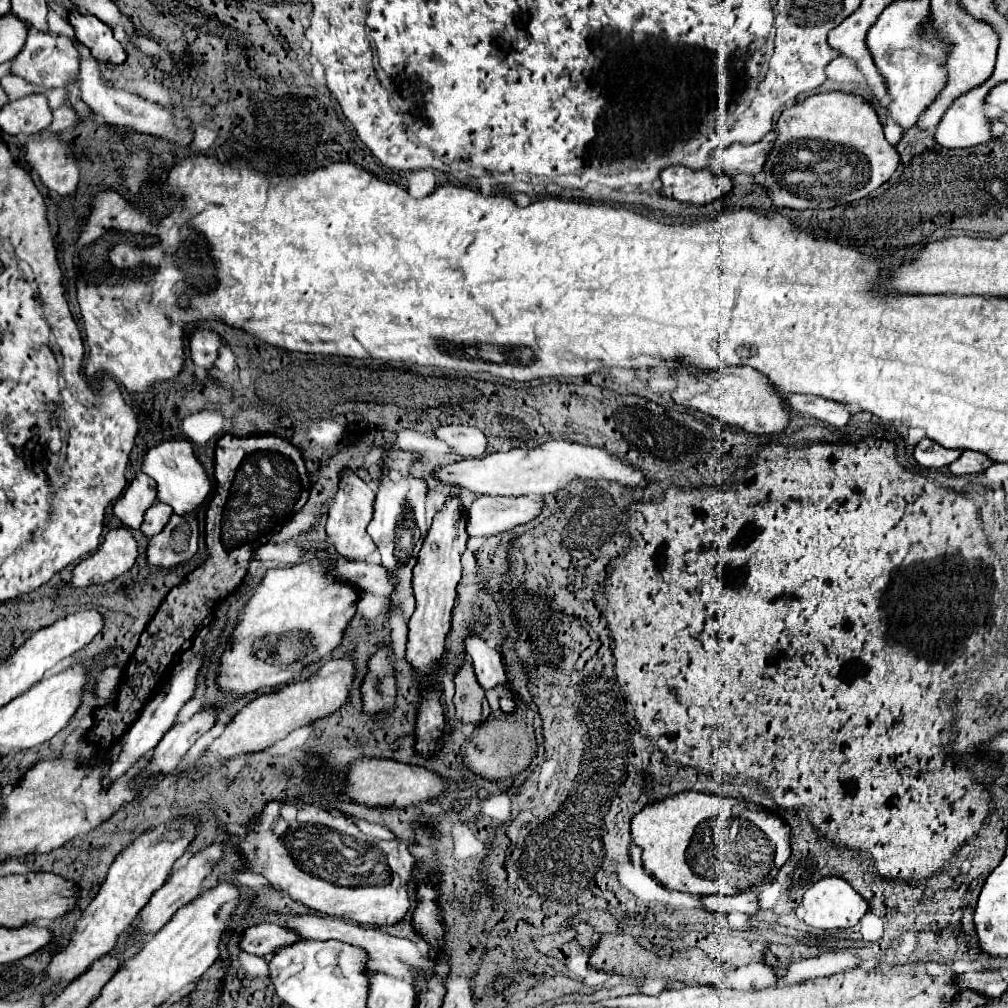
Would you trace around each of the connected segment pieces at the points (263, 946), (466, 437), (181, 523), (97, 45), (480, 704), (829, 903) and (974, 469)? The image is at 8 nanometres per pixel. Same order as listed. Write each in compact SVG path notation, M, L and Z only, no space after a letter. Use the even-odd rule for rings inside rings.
M264 921L264 923L254 925L244 931L240 947L246 953L264 957L268 953L274 955L274 951L278 951L282 947L290 947L290 943L298 943L298 939L304 939L304 937L300 937L298 933L294 933L288 927Z
M444 425L434 435L462 457L482 457L488 443L486 435L472 425Z
M172 513L164 531L154 535L148 545L148 563L160 567L176 567L196 555L198 519L194 513Z
M70 11L68 13L68 21L74 27L76 41L86 45L98 61L124 63L126 51L114 39L110 27L106 27L102 21L94 19L92 15L78 13L78 11Z
M466 663L456 673L456 693L454 693L454 707L456 717L462 723L480 725L490 717L490 705L486 701L484 689L478 685L474 669L470 663Z
M824 877L804 893L804 921L816 929L846 929L854 927L868 911L868 901L858 895L842 877Z
M964 451L958 461L950 465L950 471L954 475L966 475L966 473L982 473L986 471L994 461L988 455L982 455L980 451Z

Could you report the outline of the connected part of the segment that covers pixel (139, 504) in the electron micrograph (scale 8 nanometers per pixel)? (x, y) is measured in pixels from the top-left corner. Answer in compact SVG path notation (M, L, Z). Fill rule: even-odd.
M140 473L114 503L114 513L132 529L140 529L146 509L156 501L156 483L148 475Z

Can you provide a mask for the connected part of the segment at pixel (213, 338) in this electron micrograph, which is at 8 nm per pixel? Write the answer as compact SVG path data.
M194 329L188 339L192 361L204 369L214 367L220 345L222 345L222 339L218 337L216 331L210 331L210 329Z

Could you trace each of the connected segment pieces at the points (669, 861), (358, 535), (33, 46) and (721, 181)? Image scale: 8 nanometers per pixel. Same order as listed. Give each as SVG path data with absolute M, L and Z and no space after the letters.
M682 791L674 797L666 797L660 799L658 803L650 803L650 807L638 811L638 815L634 815L632 819L632 839L636 845L644 849L642 855L644 867L652 873L652 877L658 883L682 893L706 895L706 897L698 897L700 905L706 911L720 911L720 913L738 911L738 913L754 915L758 911L758 899L748 889L752 885L768 883L774 871L778 871L790 857L790 827L778 815L754 803L720 797L712 793L698 793L698 791Z
M342 469L340 471L340 489L334 497L334 503L328 509L326 533L332 541L332 545L336 547L336 551L344 559L364 561L376 549L372 537L366 533L366 527L372 519L372 501L374 501L374 491L352 469Z
M30 31L22 51L12 59L10 73L26 79L34 87L46 87L46 89L66 87L78 75L78 63L80 63L80 55L78 55L78 51L70 39L56 37L52 33Z
M668 167L660 175L662 195L674 197L684 203L710 203L732 189L732 179L726 173L710 173L708 169L690 167Z

